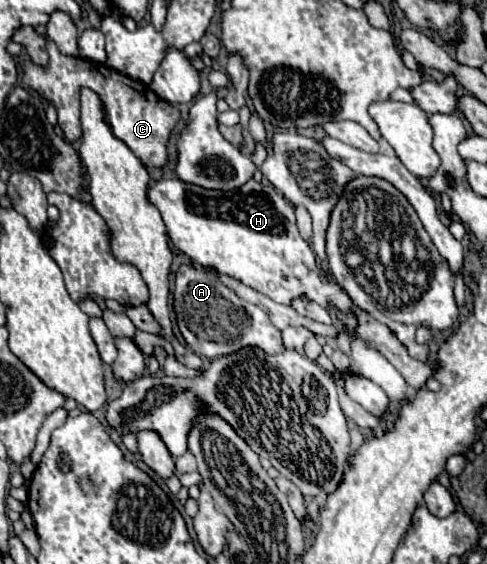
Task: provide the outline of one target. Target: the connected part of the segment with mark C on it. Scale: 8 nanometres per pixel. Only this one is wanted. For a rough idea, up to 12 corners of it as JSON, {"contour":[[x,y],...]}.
{"contour":[[63,55],[23,81],[57,109],[67,141],[83,135],[79,91],[145,167],[169,165],[181,111],[103,63]]}

